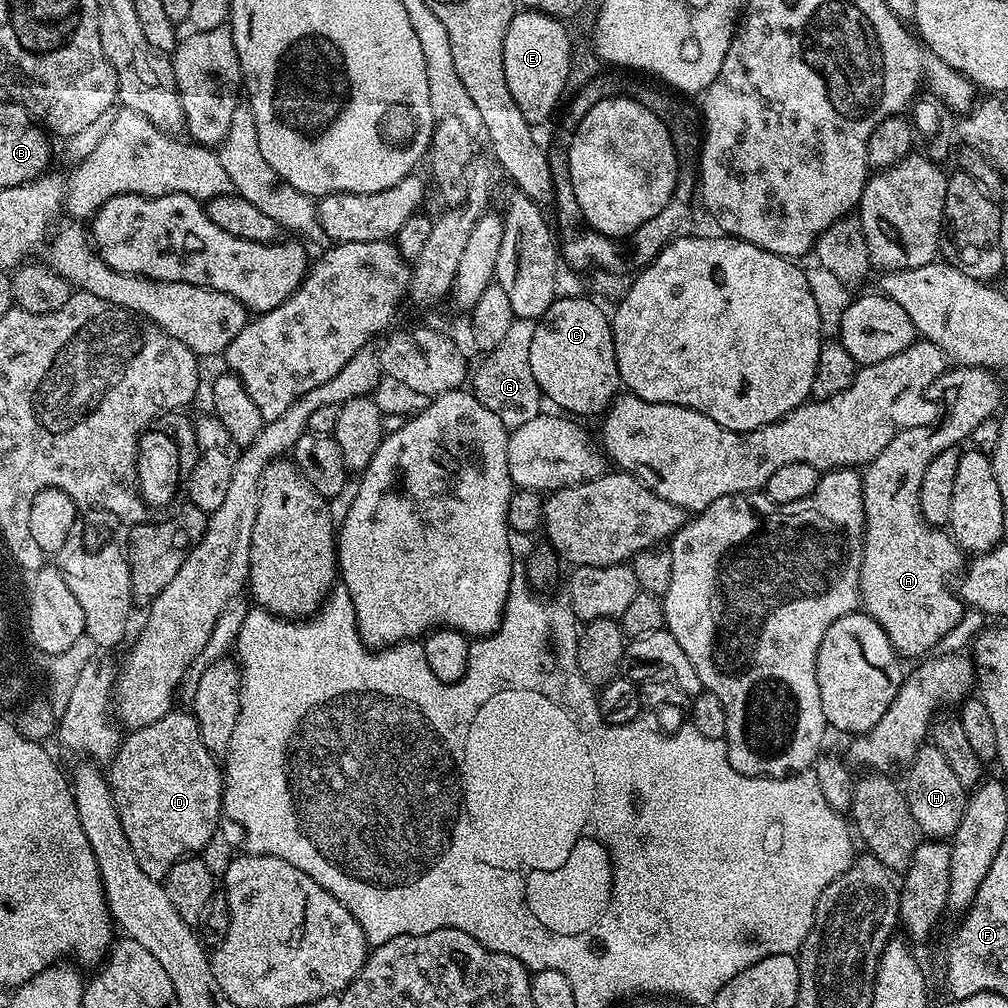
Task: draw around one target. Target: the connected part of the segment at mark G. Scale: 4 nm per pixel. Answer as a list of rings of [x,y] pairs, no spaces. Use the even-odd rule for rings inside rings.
[[[515,320],[506,338],[502,338],[502,343],[483,357],[480,369],[477,372],[475,369],[470,380],[470,388],[476,399],[482,402],[482,406],[494,410],[494,414],[498,414],[498,418],[509,430],[530,422],[530,418],[542,412],[542,393],[530,370],[530,342],[534,342],[535,329],[536,324],[531,320]]]

